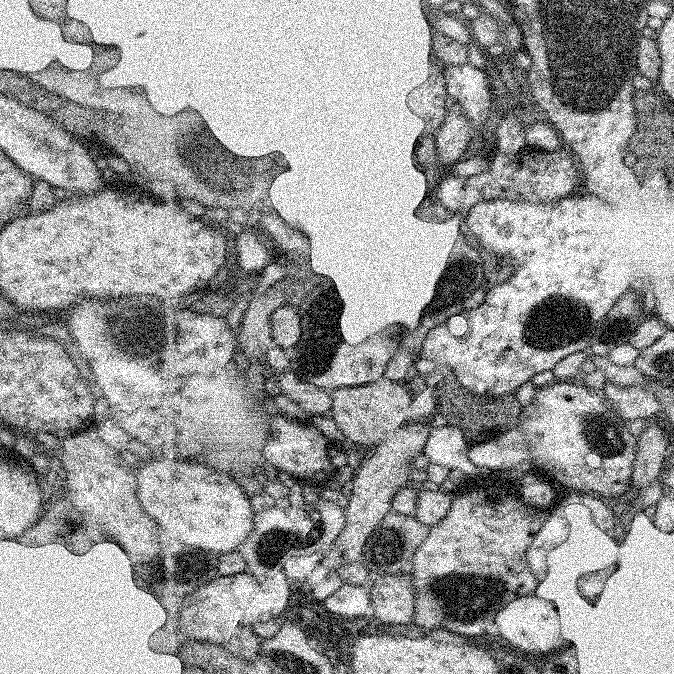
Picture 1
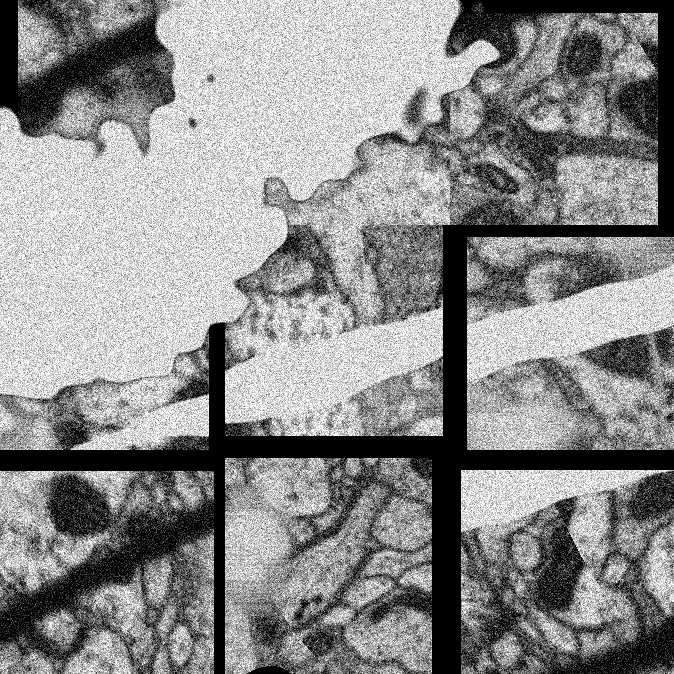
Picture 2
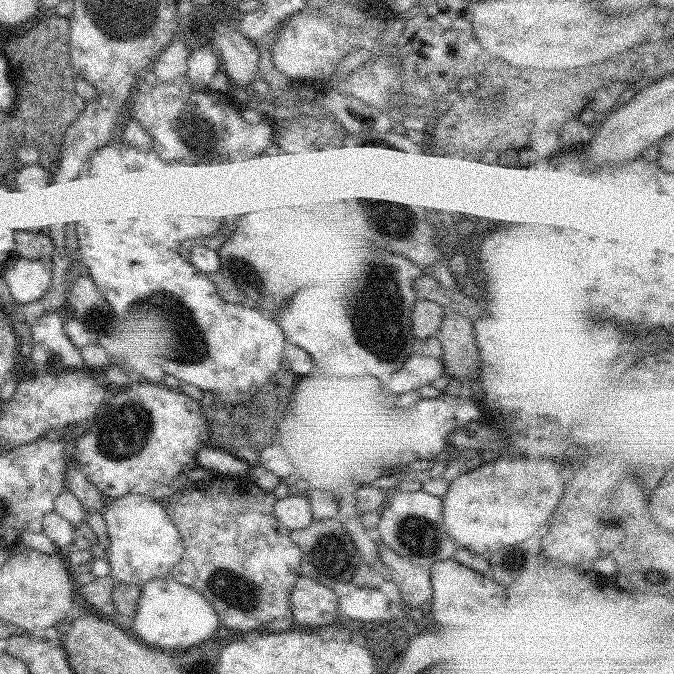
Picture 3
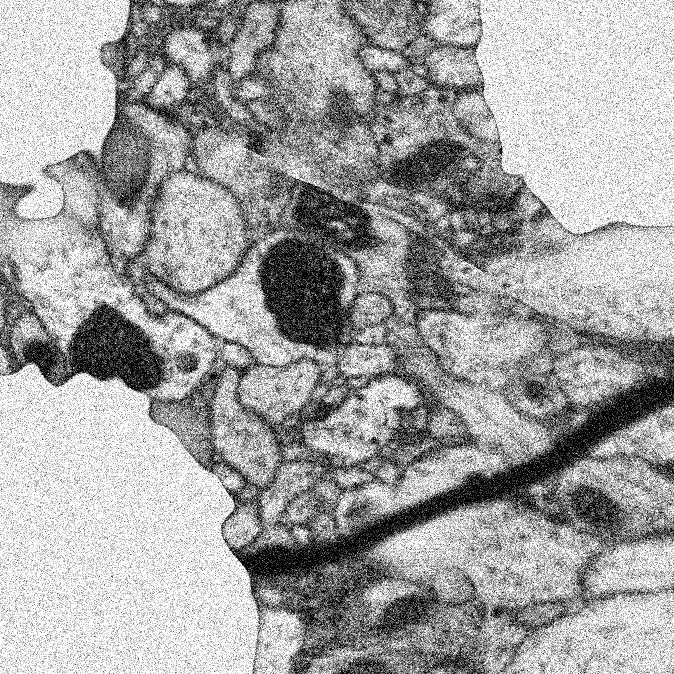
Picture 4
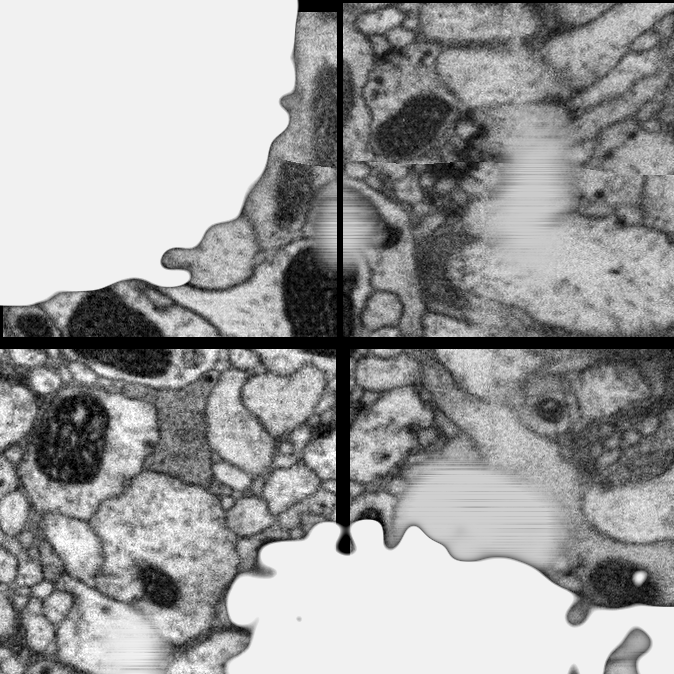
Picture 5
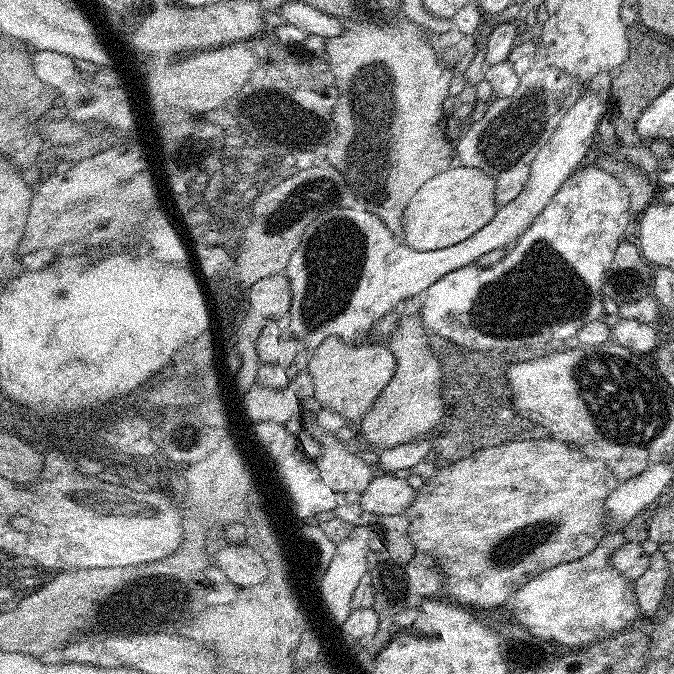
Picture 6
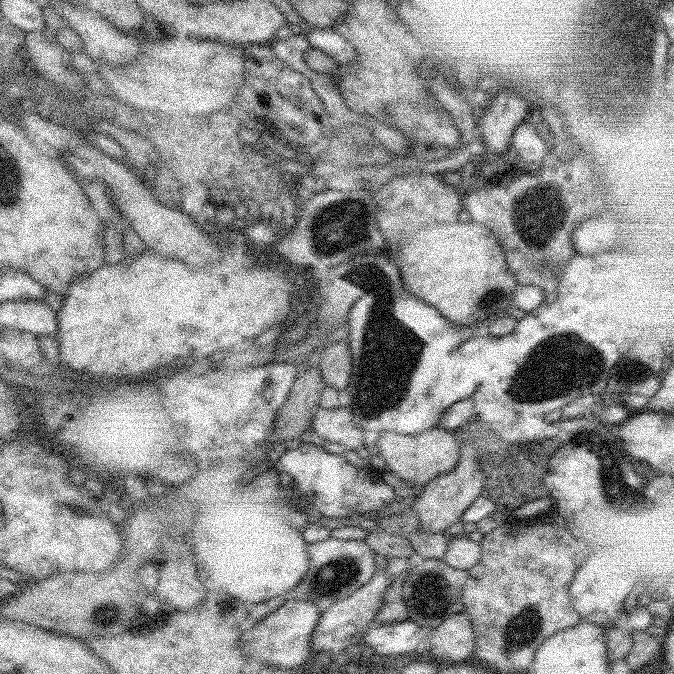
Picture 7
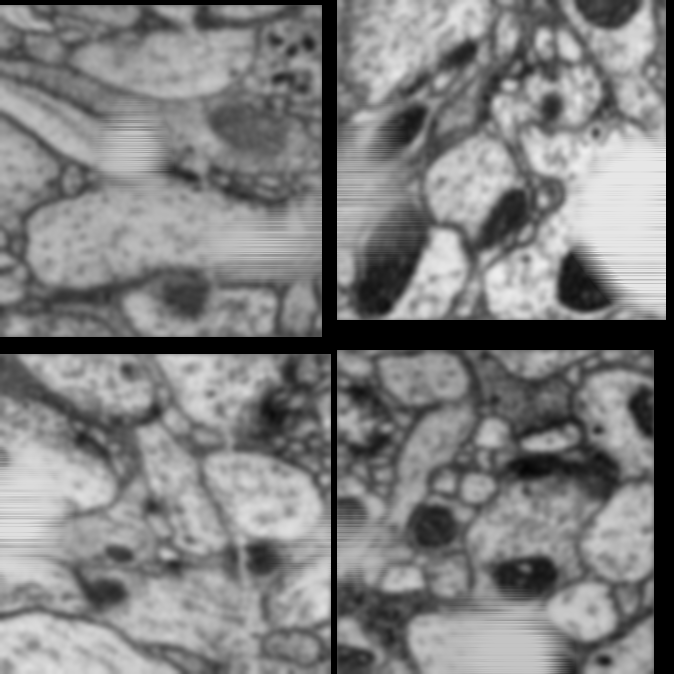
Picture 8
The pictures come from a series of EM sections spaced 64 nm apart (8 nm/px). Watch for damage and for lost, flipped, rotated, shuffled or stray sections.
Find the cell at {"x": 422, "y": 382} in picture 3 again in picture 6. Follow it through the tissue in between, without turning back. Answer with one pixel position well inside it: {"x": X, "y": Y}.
{"x": 254, "y": 407}

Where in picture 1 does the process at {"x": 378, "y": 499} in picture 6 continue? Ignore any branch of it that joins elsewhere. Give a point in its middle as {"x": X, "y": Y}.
{"x": 434, "y": 506}

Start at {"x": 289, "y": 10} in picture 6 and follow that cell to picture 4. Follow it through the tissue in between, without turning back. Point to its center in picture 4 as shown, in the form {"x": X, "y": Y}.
{"x": 375, "y": 59}

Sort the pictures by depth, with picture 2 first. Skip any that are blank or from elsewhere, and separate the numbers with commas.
2, 1, 8, 3, 7, 4, 5, 6

